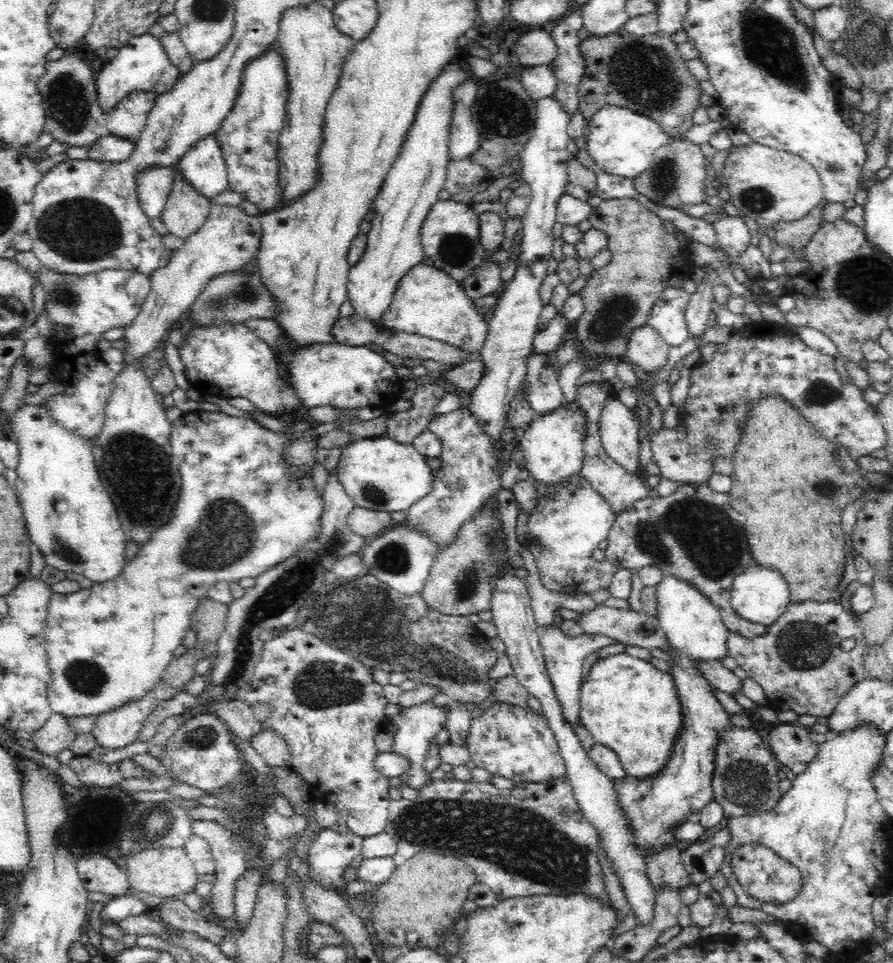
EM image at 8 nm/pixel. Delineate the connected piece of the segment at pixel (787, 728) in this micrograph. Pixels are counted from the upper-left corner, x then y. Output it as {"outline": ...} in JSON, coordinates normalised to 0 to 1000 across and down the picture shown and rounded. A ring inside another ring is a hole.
{"outline":[[[870,751],[861,760],[860,773],[867,788],[878,799],[891,792],[907,792],[917,773],[907,767],[907,757],[894,751]]]}

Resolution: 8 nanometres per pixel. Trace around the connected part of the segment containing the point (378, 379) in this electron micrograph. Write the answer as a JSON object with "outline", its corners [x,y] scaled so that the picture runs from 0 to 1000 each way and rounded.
{"outline":[[[278,330],[273,336],[311,366],[312,374],[325,382],[326,401],[344,425],[374,422],[394,426],[412,422],[436,427],[437,420],[448,413],[454,394],[441,385],[441,379],[432,375],[430,368],[422,361],[381,356],[329,360],[323,354],[323,349],[318,349],[318,342],[307,331]]]}

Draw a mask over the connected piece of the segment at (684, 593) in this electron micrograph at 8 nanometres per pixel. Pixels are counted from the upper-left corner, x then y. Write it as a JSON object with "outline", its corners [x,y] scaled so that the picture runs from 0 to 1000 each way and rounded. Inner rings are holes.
{"outline":[[[744,597],[736,611],[737,636],[736,642],[739,651],[745,655],[751,676],[757,680],[751,690],[753,706],[756,709],[757,718],[766,740],[766,752],[761,758],[761,764],[757,766],[753,775],[753,783],[748,794],[732,807],[728,808],[708,808],[702,805],[697,808],[694,816],[690,816],[690,828],[694,834],[694,840],[703,846],[708,865],[712,869],[712,877],[717,886],[721,888],[732,884],[741,884],[746,880],[751,880],[759,874],[754,865],[754,860],[767,852],[779,852],[782,844],[787,837],[800,832],[797,807],[802,800],[801,773],[803,766],[813,755],[819,755],[816,741],[809,734],[806,729],[800,724],[800,714],[788,704],[788,701],[779,695],[782,687],[795,687],[813,683],[815,681],[815,660],[817,656],[813,653],[807,636],[797,628],[797,624],[786,617],[786,614],[779,612],[779,609],[770,603],[766,603],[755,597]]]}

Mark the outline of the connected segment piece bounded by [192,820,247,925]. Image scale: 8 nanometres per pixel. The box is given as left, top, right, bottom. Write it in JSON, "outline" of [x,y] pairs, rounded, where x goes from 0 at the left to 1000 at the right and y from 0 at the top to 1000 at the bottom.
{"outline":[[[221,852],[215,856],[216,864],[222,868],[230,870],[234,874],[235,884],[241,891],[242,901],[240,903],[241,916],[237,918],[235,925],[235,941],[231,949],[245,957],[246,960],[256,961],[263,953],[263,916],[277,903],[275,893],[273,893],[273,882],[267,873],[264,867],[260,867],[251,857],[244,856],[240,852]]]}

